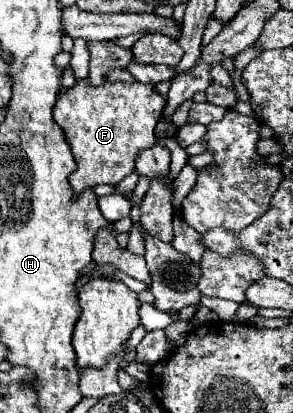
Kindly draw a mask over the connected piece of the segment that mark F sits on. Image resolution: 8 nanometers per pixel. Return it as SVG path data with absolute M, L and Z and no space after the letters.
M88 78L76 80L54 106L54 120L64 130L78 164L70 174L70 184L76 194L94 184L118 184L134 170L134 160L140 150L154 144L154 128L162 116L166 98L152 84L140 82L104 82L92 86Z

